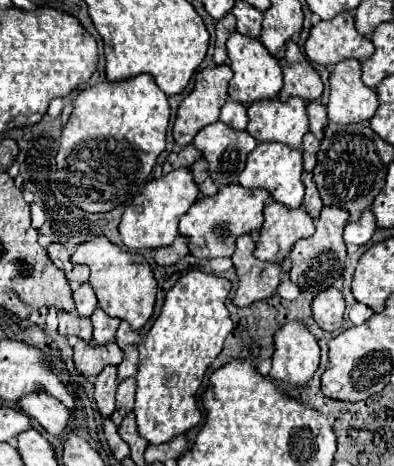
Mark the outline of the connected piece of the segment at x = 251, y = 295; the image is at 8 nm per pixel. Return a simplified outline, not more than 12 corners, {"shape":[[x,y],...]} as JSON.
{"shape":[[249,234],[231,260],[239,288],[231,302],[249,306],[273,296],[281,266],[257,260]]}

